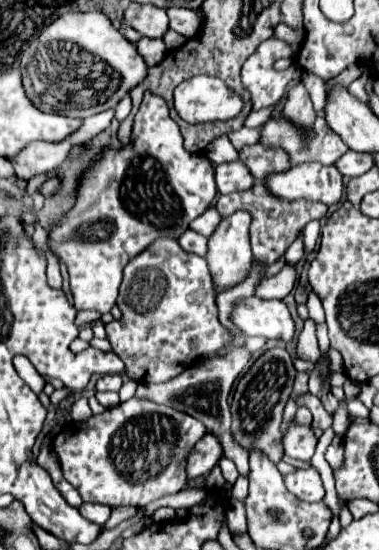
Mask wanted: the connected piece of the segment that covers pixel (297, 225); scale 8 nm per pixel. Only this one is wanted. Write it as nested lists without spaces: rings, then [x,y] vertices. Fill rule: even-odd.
[[[256,183],[248,191],[220,195],[216,207],[222,217],[234,213],[240,207],[246,207],[246,211],[252,213],[252,225],[250,225],[252,253],[254,253],[254,259],[260,259],[268,265],[272,265],[290,247],[290,243],[296,239],[296,235],[304,229],[304,225],[310,219],[322,219],[328,211],[328,207],[322,205],[320,201],[274,201],[274,197],[266,193],[266,185],[262,183]]]

